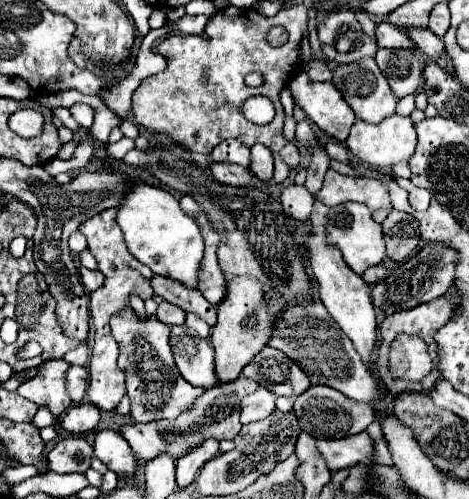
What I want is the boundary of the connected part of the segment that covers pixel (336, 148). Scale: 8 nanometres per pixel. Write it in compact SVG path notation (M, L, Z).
M334 140L326 144L326 152L328 152L328 156L330 156L330 158L336 158L336 160L340 160L340 162L348 162L348 160L350 160L350 158L348 158L346 148L344 148L342 144L334 142Z

